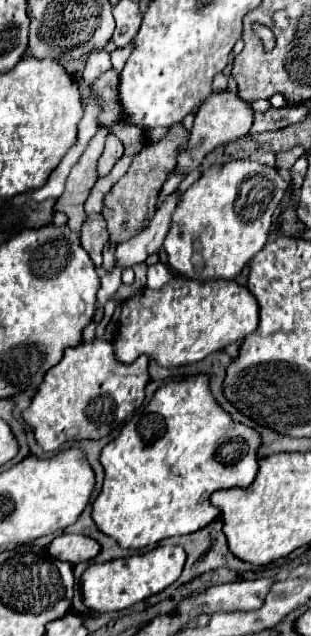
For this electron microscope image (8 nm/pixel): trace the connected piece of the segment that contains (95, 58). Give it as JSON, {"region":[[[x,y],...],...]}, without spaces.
{"region":[[[96,50],[96,52],[90,52],[88,54],[88,60],[86,60],[86,70],[84,70],[84,76],[82,80],[86,84],[90,84],[92,80],[96,80],[100,74],[104,74],[106,70],[110,70],[110,54],[106,50]]]}

